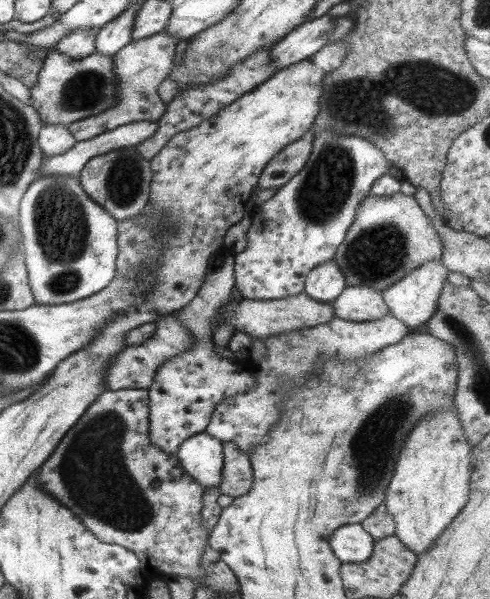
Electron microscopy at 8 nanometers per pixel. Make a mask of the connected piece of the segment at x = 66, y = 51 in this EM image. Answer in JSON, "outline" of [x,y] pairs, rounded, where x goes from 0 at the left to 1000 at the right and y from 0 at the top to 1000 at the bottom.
{"outline":[[[157,47],[137,53],[124,67],[116,67],[110,77],[112,87],[124,87],[129,93],[145,100],[165,100],[165,97],[194,93],[194,63],[198,47]]]}

